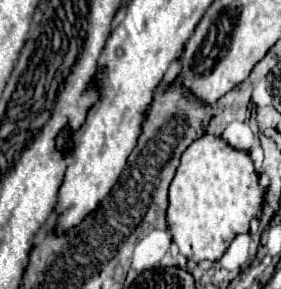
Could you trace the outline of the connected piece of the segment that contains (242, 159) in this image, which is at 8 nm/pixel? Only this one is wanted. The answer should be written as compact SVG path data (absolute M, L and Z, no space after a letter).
M203 135L193 141L185 155L177 175L169 185L167 227L179 253L189 261L219 261L229 243L239 233L249 233L249 223L257 215L257 207L263 205L265 189L259 187L259 175L253 169L249 153L237 151L221 137Z

